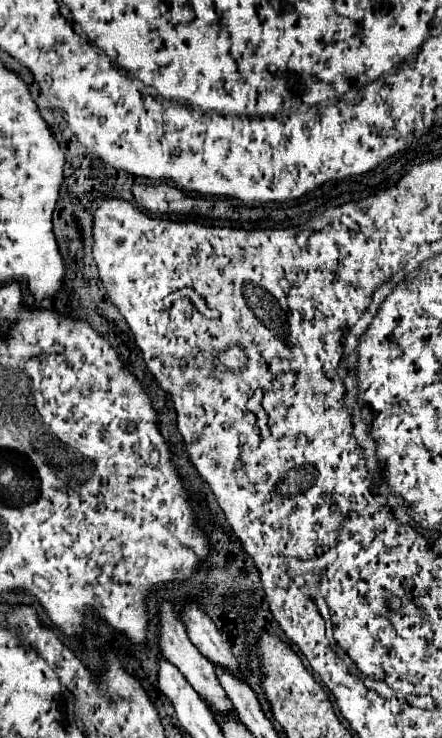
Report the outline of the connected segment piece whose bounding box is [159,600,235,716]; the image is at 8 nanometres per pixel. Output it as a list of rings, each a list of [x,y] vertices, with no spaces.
[[[159,600],[161,602],[161,610],[159,610],[159,616],[161,616],[161,630],[159,630],[159,640],[161,640],[161,650],[163,650],[163,656],[173,664],[177,666],[177,670],[185,676],[185,680],[193,686],[193,690],[209,704],[209,708],[221,716],[235,716],[235,710],[233,710],[233,704],[229,702],[229,696],[225,694],[225,690],[221,688],[221,682],[217,682],[217,674],[215,674],[215,666],[193,646],[193,642],[189,640],[187,632],[185,632],[185,626],[175,618],[173,610],[171,610],[171,604],[167,600]]]

